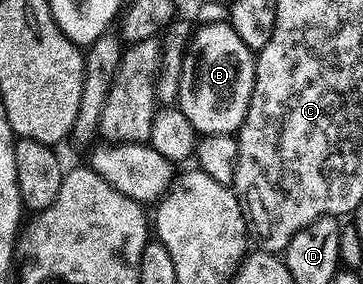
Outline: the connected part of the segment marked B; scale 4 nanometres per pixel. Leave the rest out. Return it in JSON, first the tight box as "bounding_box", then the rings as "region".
{"bounding_box":[176,21,256,135],"region":[[[229,21],[210,22],[207,26],[199,25],[194,31],[194,36],[190,40],[189,46],[186,48],[185,54],[182,56],[182,74],[178,77],[178,88],[176,91],[177,109],[184,112],[184,116],[188,116],[188,120],[192,120],[192,124],[197,128],[199,135],[207,134],[232,134],[237,135],[238,129],[244,124],[244,116],[248,112],[248,104],[252,100],[252,92],[254,91],[254,64],[256,61],[255,51],[248,48],[248,44],[244,44],[244,40],[240,40],[240,36],[236,36],[236,32],[230,27]]]}

